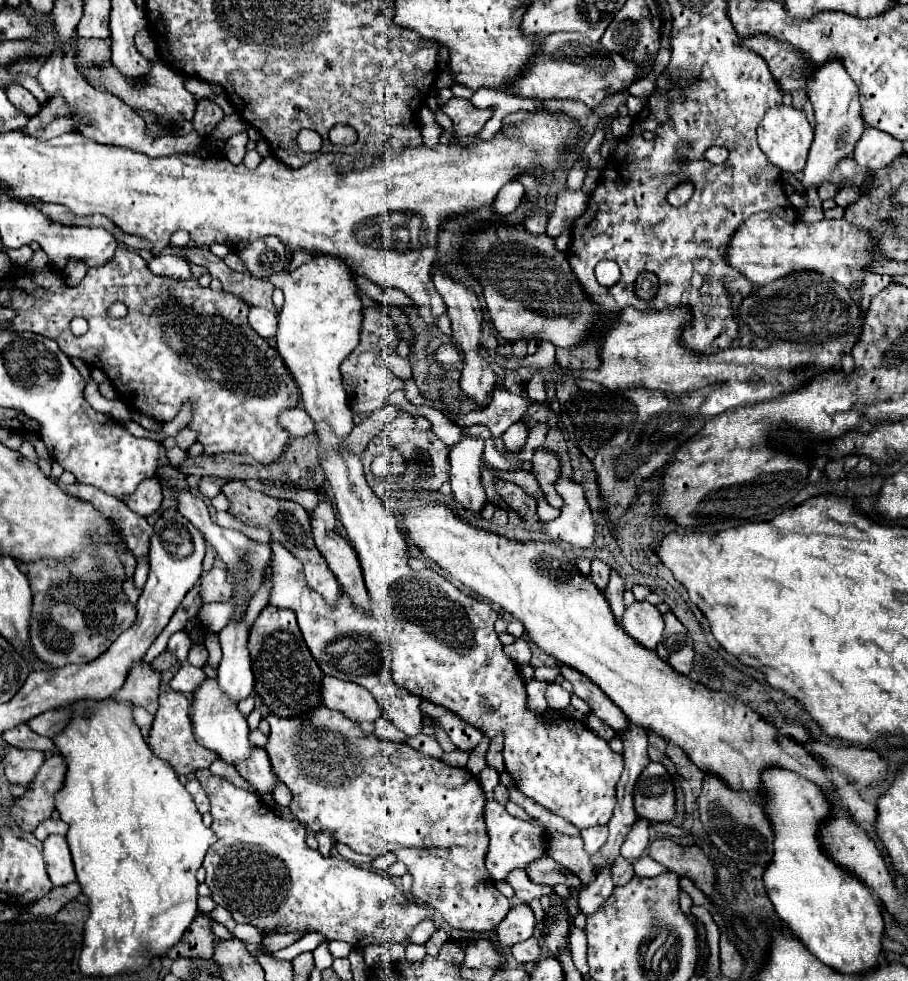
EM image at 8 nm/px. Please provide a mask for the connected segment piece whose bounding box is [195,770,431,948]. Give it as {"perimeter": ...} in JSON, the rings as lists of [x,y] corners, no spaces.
{"perimeter":[[[197,770],[195,778],[211,800],[211,830],[217,834],[217,842],[207,850],[203,868],[207,870],[205,884],[211,888],[211,898],[227,908],[235,922],[251,924],[263,934],[269,932],[319,932],[327,940],[345,940],[357,948],[381,942],[401,942],[409,938],[413,926],[431,916],[431,908],[425,908],[407,896],[379,872],[359,868],[347,860],[323,858],[317,850],[305,844],[307,830],[299,820],[283,820],[271,808],[267,808],[253,792],[231,786],[227,780],[213,776],[209,770]]]}

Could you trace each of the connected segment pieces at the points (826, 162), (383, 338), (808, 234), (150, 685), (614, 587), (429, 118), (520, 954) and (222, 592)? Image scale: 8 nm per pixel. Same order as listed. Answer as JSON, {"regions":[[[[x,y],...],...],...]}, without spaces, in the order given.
{"regions":[[[[827,60],[823,68],[815,68],[811,80],[807,80],[807,94],[815,110],[815,140],[807,156],[801,184],[805,188],[819,188],[823,182],[829,180],[831,172],[837,168],[841,160],[853,156],[853,148],[859,142],[865,124],[861,118],[859,92],[851,76],[847,76],[847,70],[843,68],[841,60]]],[[[374,303],[365,308],[363,316],[363,328],[361,328],[361,342],[359,346],[347,356],[347,360],[341,364],[341,374],[343,374],[343,384],[347,390],[347,400],[349,406],[355,414],[369,416],[377,410],[381,410],[387,404],[389,394],[395,390],[405,390],[405,382],[395,378],[393,372],[385,366],[385,356],[391,354],[400,340],[397,332],[393,328],[393,322],[389,320],[387,314],[383,314],[383,305]]],[[[769,212],[749,216],[735,230],[723,254],[727,266],[739,270],[757,286],[769,284],[793,270],[817,270],[843,286],[859,288],[861,272],[871,258],[875,258],[875,252],[869,234],[845,220],[821,220],[812,224],[797,220],[791,223]]],[[[139,662],[131,668],[131,674],[127,676],[125,686],[111,700],[143,706],[149,714],[155,714],[157,696],[159,696],[159,680],[161,680],[159,672],[155,672],[149,664]]],[[[611,570],[611,576],[609,576],[609,584],[605,588],[607,592],[607,600],[613,608],[613,614],[617,618],[621,618],[623,610],[625,610],[625,604],[623,604],[623,590],[625,590],[625,580],[619,576],[617,570]]],[[[423,106],[419,112],[417,112],[419,120],[423,120],[423,126],[421,126],[421,134],[423,134],[423,142],[429,144],[429,146],[435,146],[441,138],[441,126],[433,120],[433,114],[427,106]]],[[[529,938],[511,948],[511,954],[517,962],[537,962],[541,956],[541,946],[537,938]]],[[[213,566],[207,574],[199,580],[199,596],[203,604],[207,602],[221,602],[231,596],[231,582],[227,580],[227,572],[221,566]]]]}

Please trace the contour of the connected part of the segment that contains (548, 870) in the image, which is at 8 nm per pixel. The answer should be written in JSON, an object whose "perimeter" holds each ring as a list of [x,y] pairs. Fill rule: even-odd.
{"perimeter":[[[541,856],[539,860],[535,860],[529,866],[529,876],[537,884],[547,884],[547,886],[565,884],[569,890],[579,888],[579,884],[583,884],[577,876],[571,876],[567,868],[563,868],[561,864],[555,864],[555,860],[551,860],[549,856]]]}

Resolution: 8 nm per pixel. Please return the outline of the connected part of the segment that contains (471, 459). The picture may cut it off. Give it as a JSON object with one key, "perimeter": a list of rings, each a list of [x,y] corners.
{"perimeter":[[[461,426],[461,430],[461,440],[449,448],[449,482],[455,498],[463,506],[469,506],[471,510],[479,512],[485,504],[485,490],[481,484],[481,458],[485,440],[469,436],[467,426]]]}

